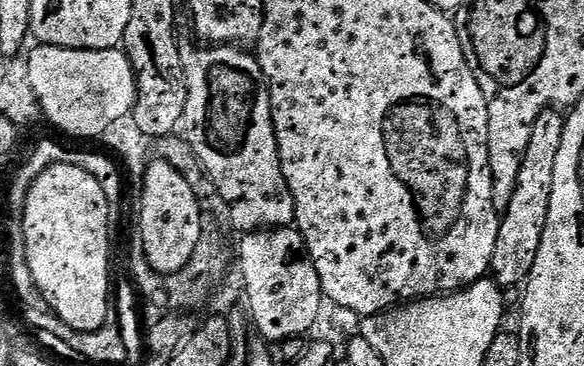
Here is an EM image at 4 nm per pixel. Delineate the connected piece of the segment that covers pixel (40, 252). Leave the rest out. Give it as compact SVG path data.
M66 163L52 164L51 167L44 170L44 173L40 174L40 177L36 178L31 191L28 193L27 207L24 209L23 215L22 231L24 241L27 243L28 269L31 270L35 285L39 287L39 291L46 299L51 312L68 325L72 325L72 329L77 331L95 331L100 329L100 325L104 325L112 315L112 287L110 291L110 216L112 216L112 210L109 207L105 189L102 188L102 181L96 175L86 172L76 165Z

